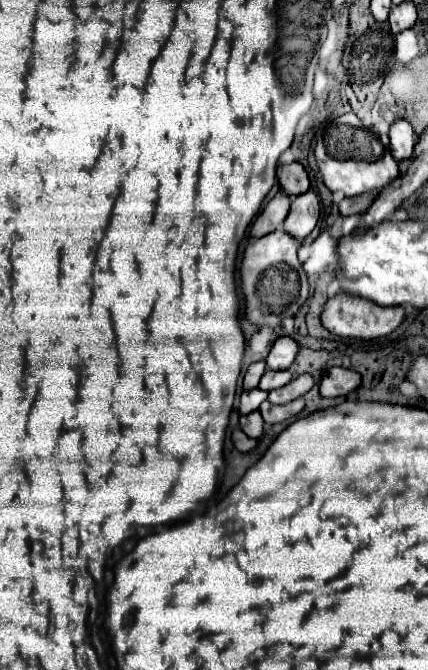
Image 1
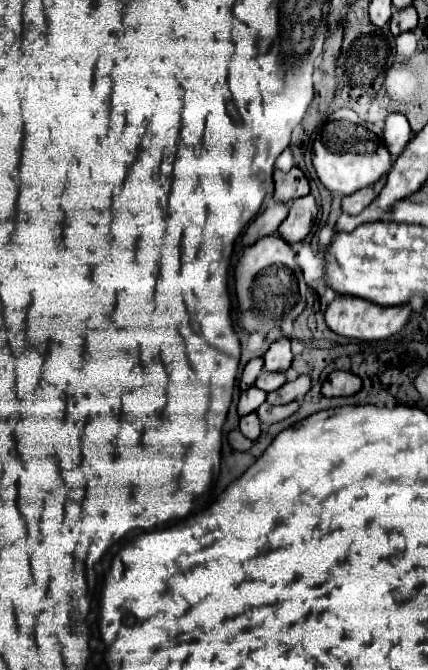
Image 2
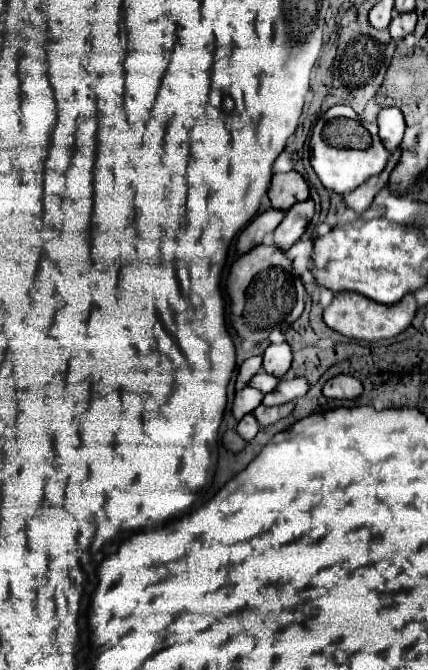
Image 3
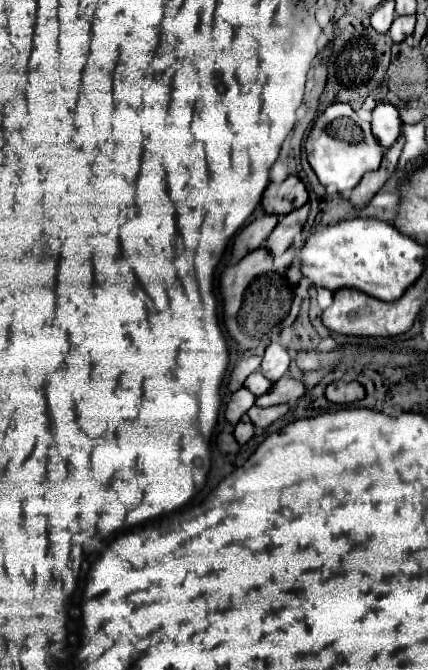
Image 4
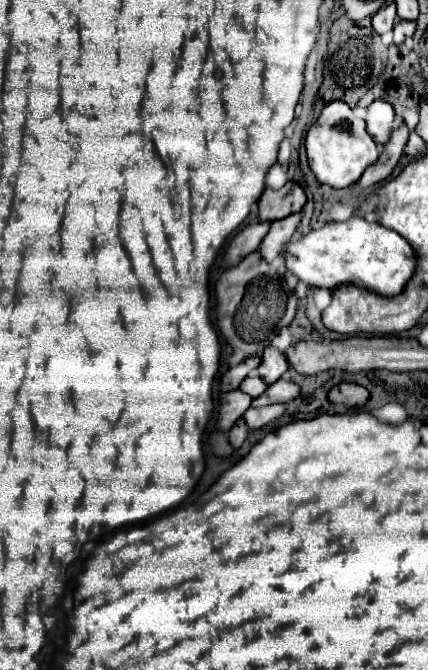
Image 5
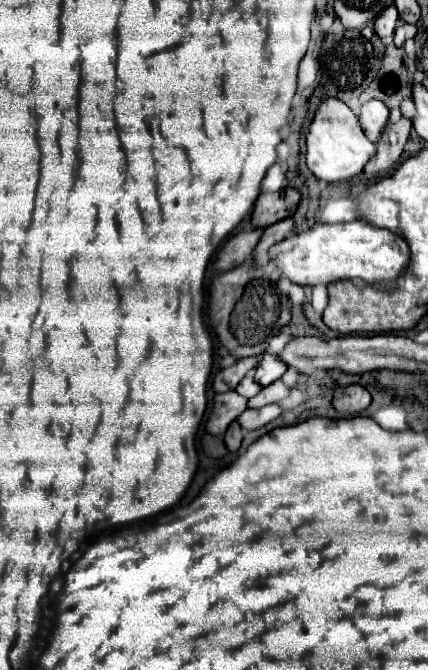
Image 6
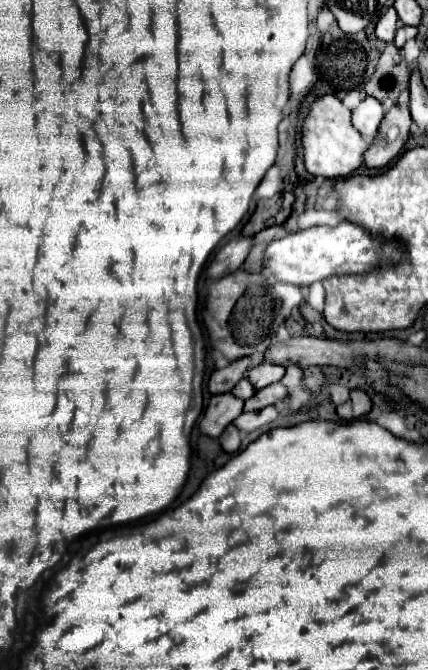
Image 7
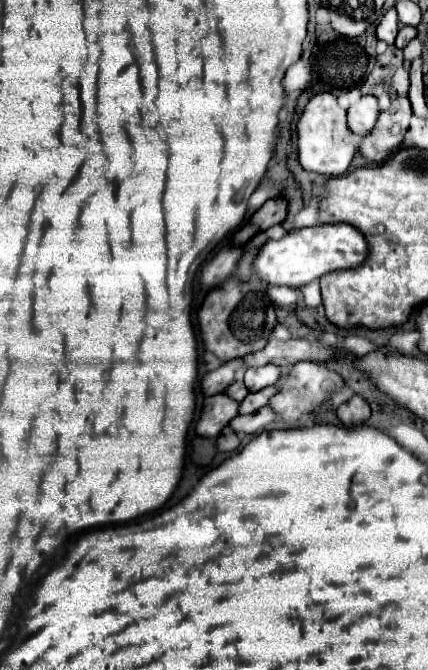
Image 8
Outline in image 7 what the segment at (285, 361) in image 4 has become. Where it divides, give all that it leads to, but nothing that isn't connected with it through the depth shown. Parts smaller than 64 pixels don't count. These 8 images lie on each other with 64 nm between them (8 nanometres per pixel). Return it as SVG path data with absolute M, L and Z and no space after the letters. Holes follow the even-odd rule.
M264 360L262 364L258 364L258 366L254 366L252 370L250 370L250 382L252 382L252 386L256 388L256 390L260 390L260 388L266 388L266 386L270 386L270 384L274 384L274 382L278 382L278 380L282 380L282 376L284 376L284 366L280 366L280 364L276 364L276 362L270 362L270 360Z

